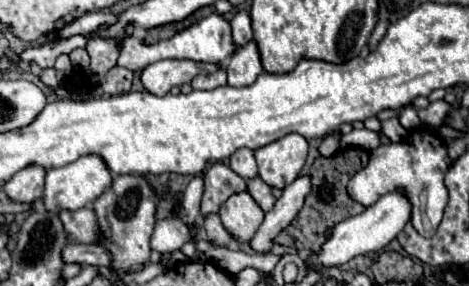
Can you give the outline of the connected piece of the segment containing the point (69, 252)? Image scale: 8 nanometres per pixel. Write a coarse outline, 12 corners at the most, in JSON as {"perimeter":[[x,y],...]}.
{"perimeter":[[71,243],[63,259],[79,265],[111,265],[103,245]]}

